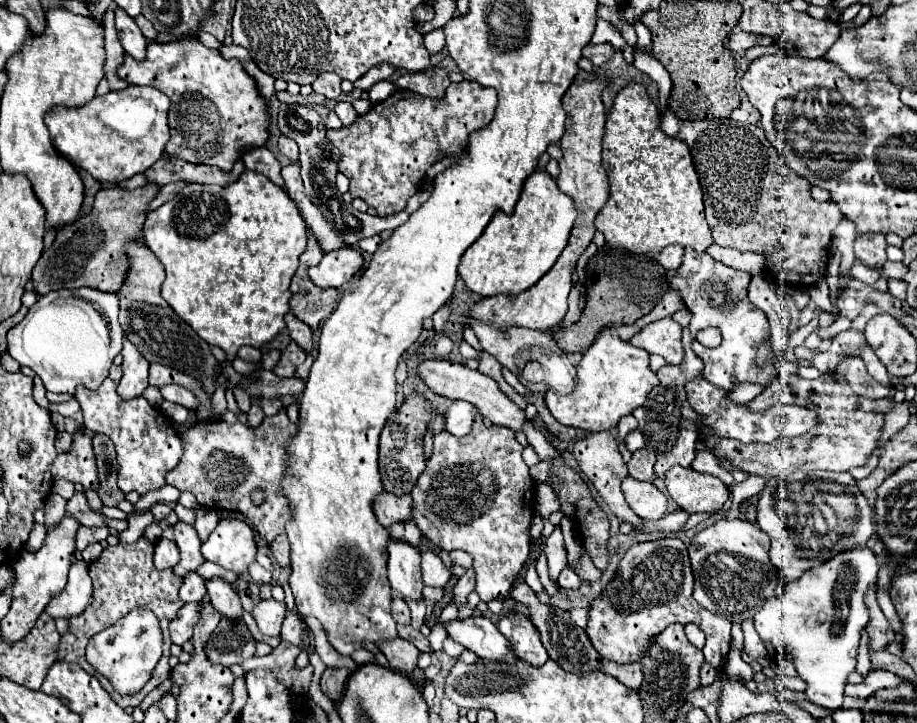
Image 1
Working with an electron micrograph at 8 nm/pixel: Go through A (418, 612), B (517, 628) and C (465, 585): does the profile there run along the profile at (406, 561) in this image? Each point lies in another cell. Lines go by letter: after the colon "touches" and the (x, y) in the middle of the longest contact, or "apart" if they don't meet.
A: touches (412, 598)
B: apart
C: apart

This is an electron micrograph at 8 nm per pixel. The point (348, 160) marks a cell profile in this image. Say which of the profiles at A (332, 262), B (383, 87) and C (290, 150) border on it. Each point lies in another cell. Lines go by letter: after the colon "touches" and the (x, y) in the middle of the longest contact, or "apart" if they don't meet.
A: apart
B: touches (385, 98)
C: apart

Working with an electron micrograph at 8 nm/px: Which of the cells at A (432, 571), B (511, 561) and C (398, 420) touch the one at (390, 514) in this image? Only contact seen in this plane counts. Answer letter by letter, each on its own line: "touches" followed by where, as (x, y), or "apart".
A: apart
B: touches (411, 505)
C: touches (395, 493)

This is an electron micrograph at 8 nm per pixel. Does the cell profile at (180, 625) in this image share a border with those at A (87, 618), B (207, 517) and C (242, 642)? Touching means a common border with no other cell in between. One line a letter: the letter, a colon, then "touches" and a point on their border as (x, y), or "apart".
A: touches (171, 621)
B: apart
C: apart

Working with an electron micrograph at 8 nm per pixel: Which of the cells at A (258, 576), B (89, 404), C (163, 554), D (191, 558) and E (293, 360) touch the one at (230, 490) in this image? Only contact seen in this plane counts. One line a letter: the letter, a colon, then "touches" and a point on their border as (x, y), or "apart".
A: apart
B: touches (178, 461)
C: apart
D: apart
E: apart

